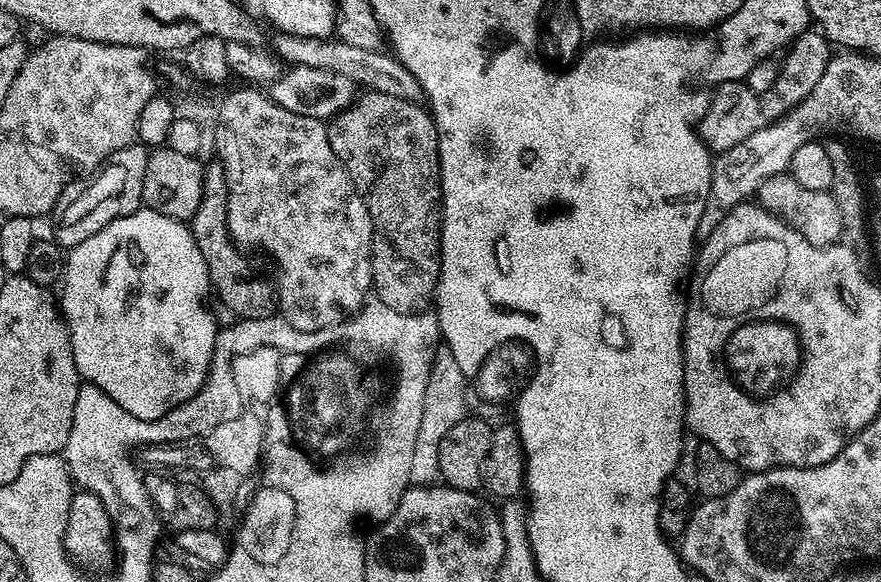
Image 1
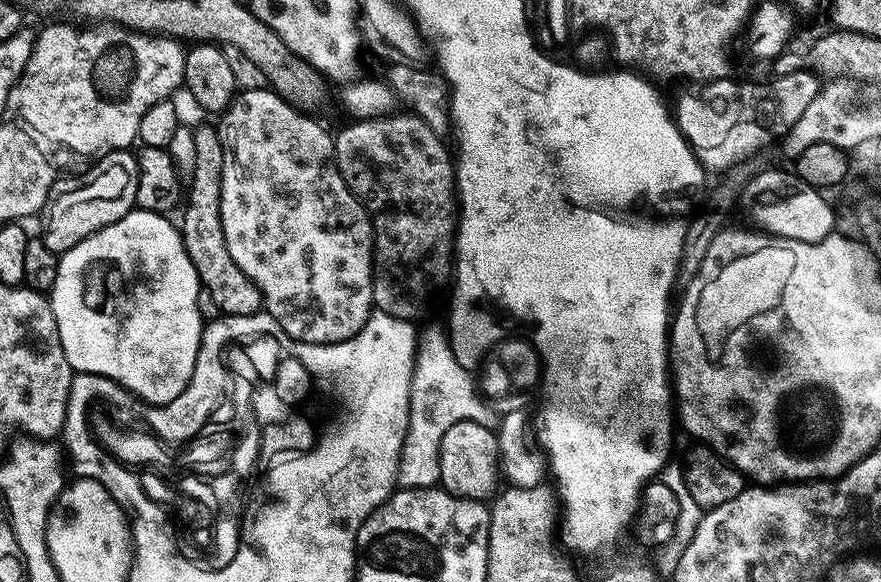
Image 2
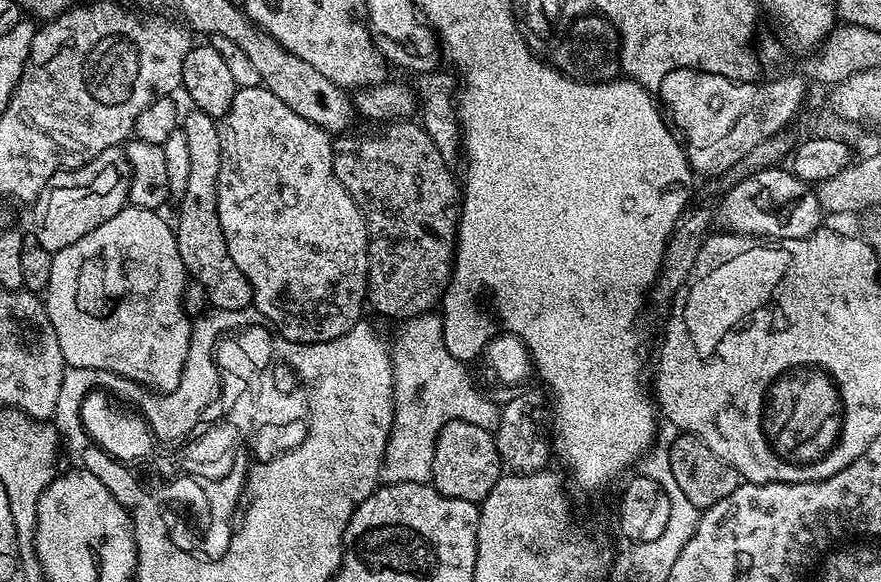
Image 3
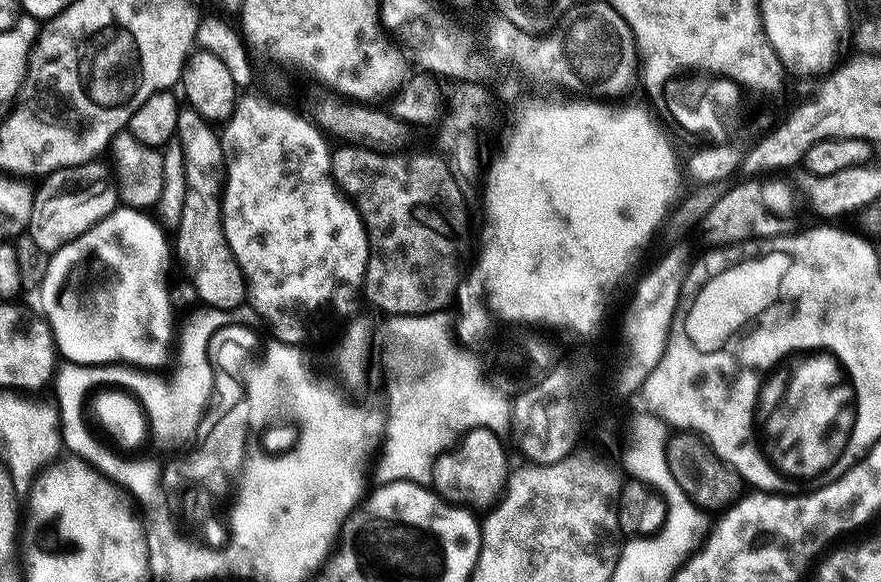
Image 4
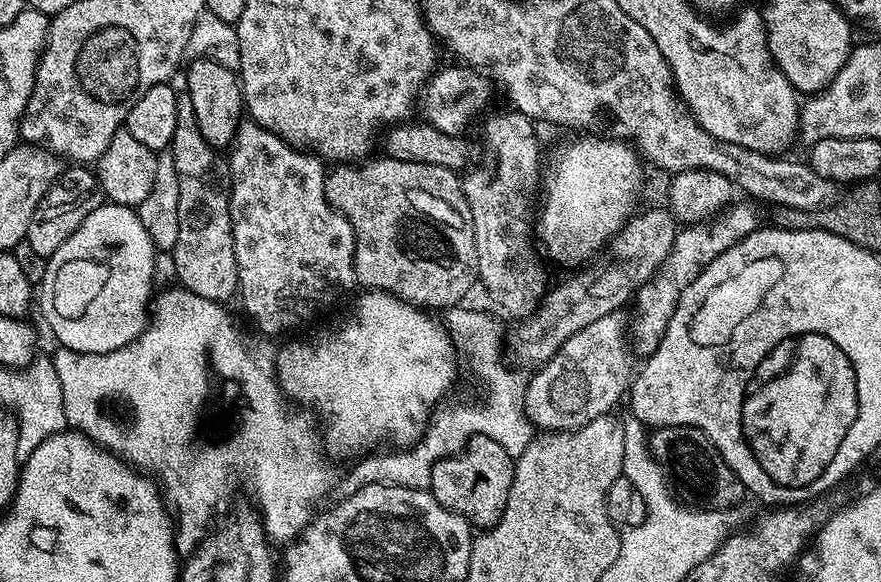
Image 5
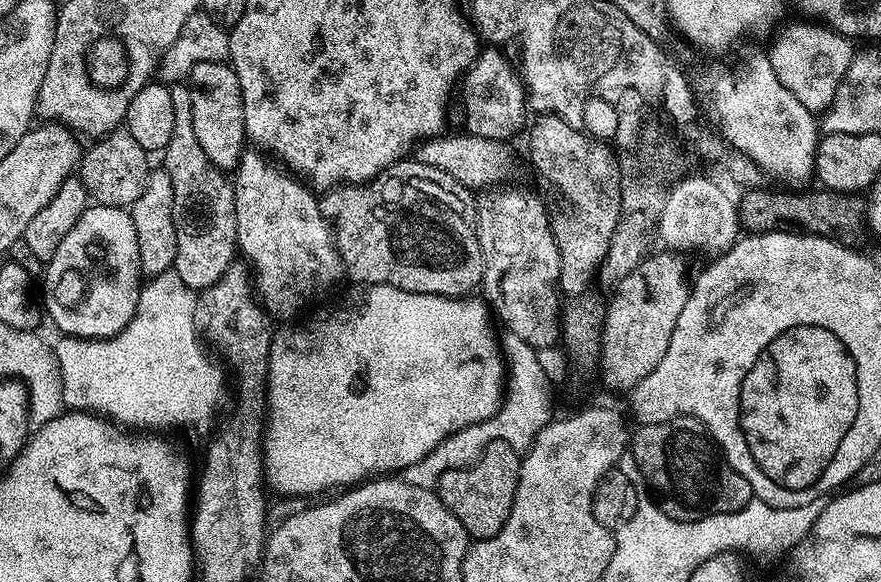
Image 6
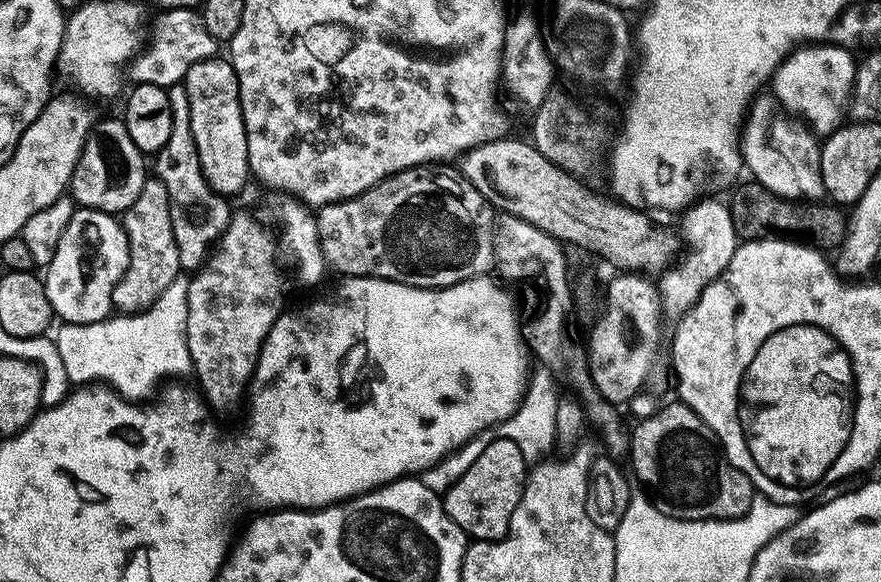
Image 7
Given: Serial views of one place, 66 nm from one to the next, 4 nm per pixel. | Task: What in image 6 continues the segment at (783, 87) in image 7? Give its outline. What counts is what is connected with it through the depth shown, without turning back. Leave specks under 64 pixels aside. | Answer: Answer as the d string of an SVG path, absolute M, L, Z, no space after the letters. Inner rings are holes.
M819 22L804 23L808 24L785 23L771 37L772 49L767 49L766 55L782 86L786 86L786 90L790 90L790 94L794 94L802 106L814 114L820 114L832 106L834 94L838 94L838 86L854 55L853 41L842 38L833 28Z

